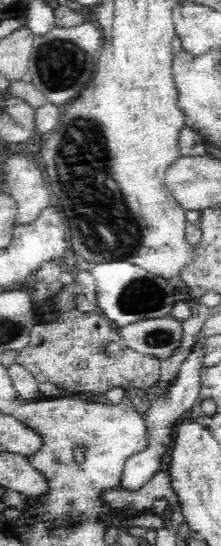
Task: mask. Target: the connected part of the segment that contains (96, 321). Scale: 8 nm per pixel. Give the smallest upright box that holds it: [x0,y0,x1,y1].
[16,308,160,394]

